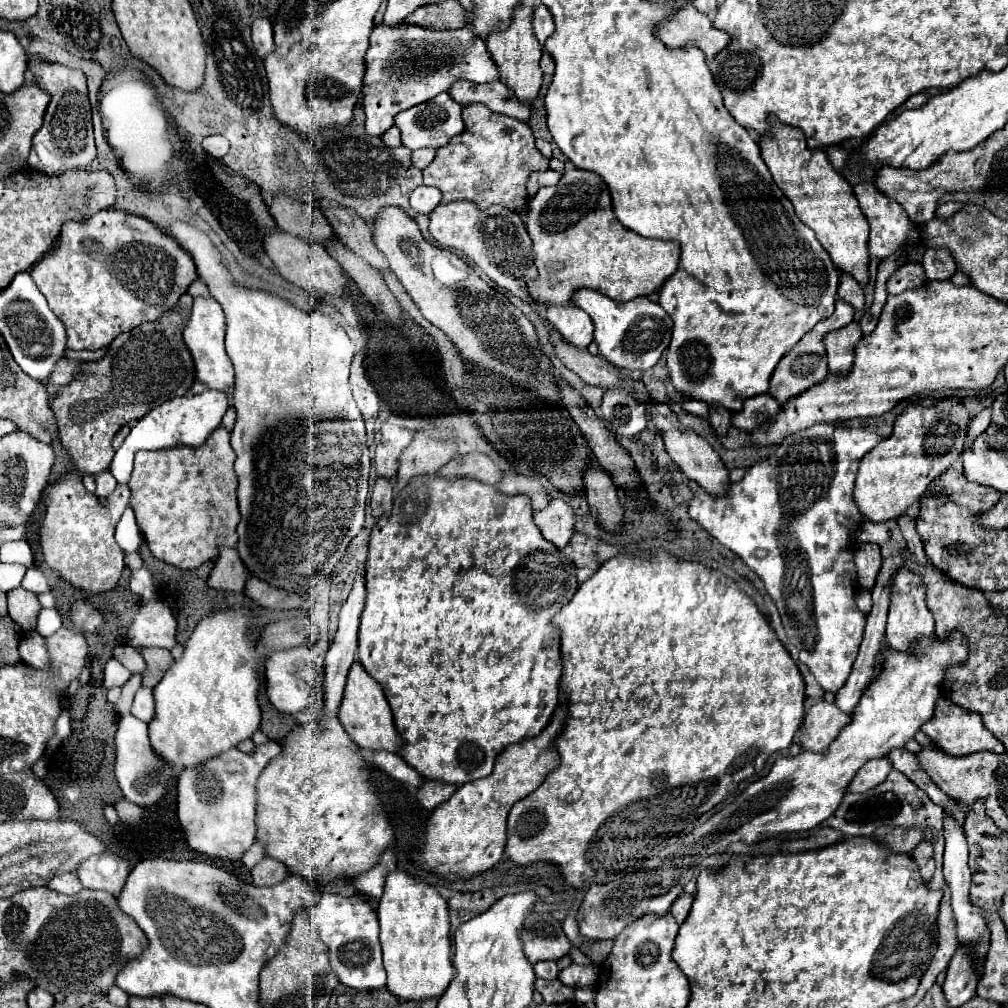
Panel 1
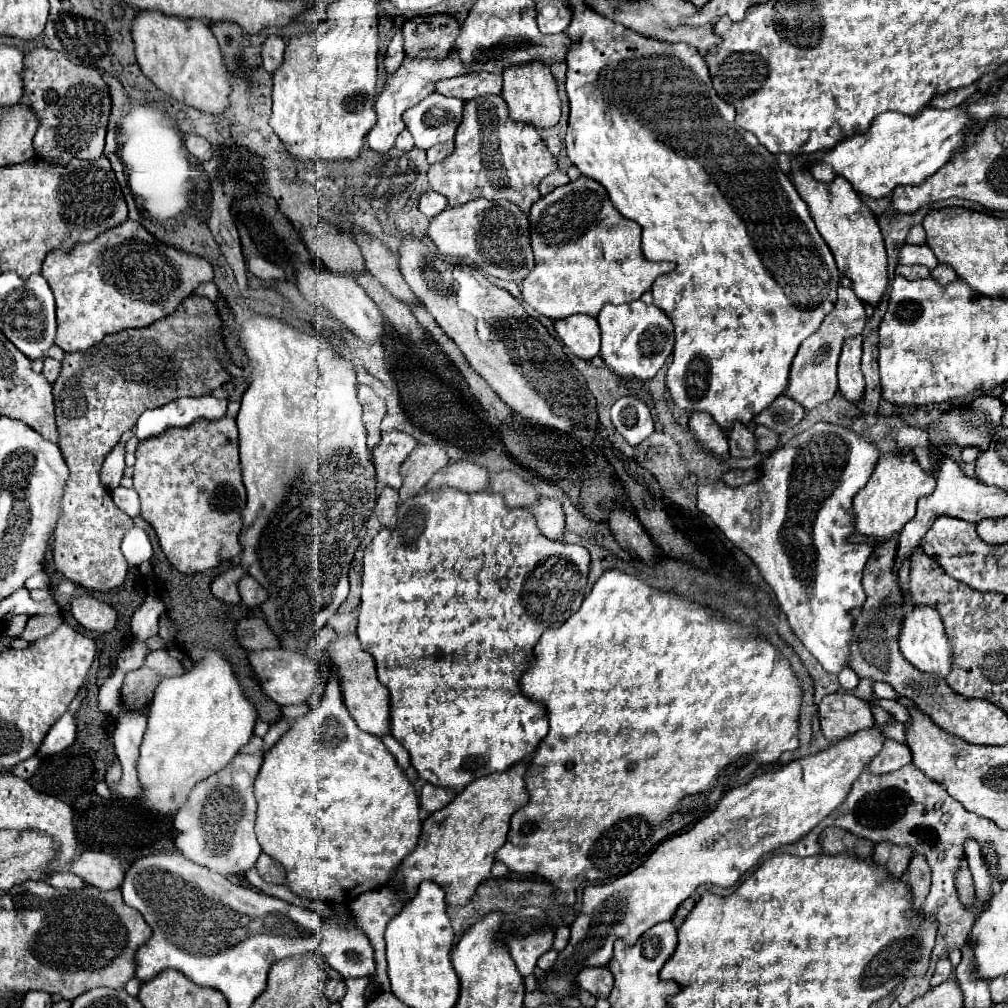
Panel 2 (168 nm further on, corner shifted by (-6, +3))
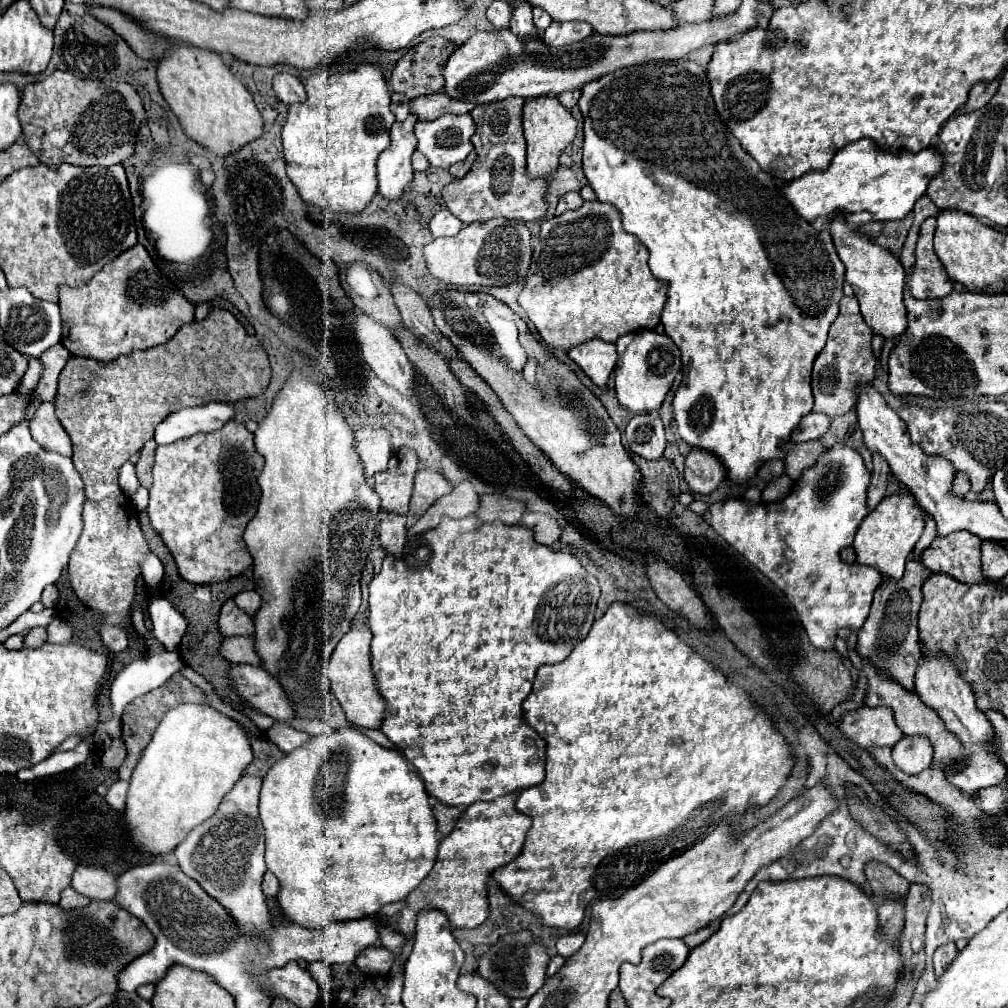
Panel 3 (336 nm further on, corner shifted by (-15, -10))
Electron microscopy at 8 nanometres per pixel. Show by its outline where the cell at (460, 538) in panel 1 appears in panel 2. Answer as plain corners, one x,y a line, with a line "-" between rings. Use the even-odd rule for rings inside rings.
440,487
436,491
430,491
430,489
422,489
418,495
414,495
414,499
408,499
404,501
400,507
398,507
398,525
390,531
390,529
382,529
374,539
372,543
366,547
364,551
364,573
362,573
362,605
360,605
360,615
358,615
358,639
362,643
362,649
368,651
374,661
376,661
376,667
378,667
378,679
382,681
382,685
386,685
390,689
390,717
392,717
392,735
398,743
402,743
406,747
406,751
410,753
410,761
414,765
414,769
418,771
418,775
428,781
428,783
434,783
438,787
454,787
454,789
464,789
470,781
478,779
478,777
484,777
484,775
490,775
490,773
500,773
500,771
506,771
510,765
522,761
522,759
530,759
538,747
538,743
546,737
548,733
548,715
546,715
546,709
542,705
538,705
538,701
526,697
520,689
520,677
528,671
528,667
532,665
534,661
534,647
542,635
542,631
550,625
562,625
572,613
576,613
580,609
580,603
586,595
586,577
588,577
588,565
590,565
590,555
588,551
582,547
582,545
568,545
568,543
560,543
560,541
550,541
542,535
542,531
538,529
536,525
536,519
534,515
528,511
528,509
510,509
506,507
502,495
498,493
490,493
490,491
482,491
482,493
464,493
464,491
458,491
458,489
452,489
452,487

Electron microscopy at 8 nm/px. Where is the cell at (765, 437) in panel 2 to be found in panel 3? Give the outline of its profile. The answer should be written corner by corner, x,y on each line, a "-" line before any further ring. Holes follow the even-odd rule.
811,440
811,442
803,442
803,444
789,444
787,456
785,456
785,474
789,474
789,478
793,482
797,482
807,468
815,466
817,458
825,450
827,448
819,440

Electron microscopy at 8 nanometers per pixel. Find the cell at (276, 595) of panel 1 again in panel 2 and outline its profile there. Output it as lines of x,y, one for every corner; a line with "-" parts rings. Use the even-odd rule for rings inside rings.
244,575
240,581
240,597
244,605
260,607
268,599
268,593
252,575

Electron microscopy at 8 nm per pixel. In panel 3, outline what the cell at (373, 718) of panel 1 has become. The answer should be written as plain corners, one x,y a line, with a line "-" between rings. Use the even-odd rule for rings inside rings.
353,622
349,632
339,640
335,646
335,652
329,660
329,680
333,686
333,694
339,700
341,708
347,714
349,724
361,726
361,728
379,728
379,722
383,720
383,698
379,692
375,692
375,678
371,672
371,630
367,624

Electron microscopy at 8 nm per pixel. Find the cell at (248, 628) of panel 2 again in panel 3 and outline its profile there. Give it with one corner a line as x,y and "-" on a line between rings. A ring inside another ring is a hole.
253,636
225,638
219,652
231,664
255,664
255,666
261,664
261,660
255,652
255,646
253,646

